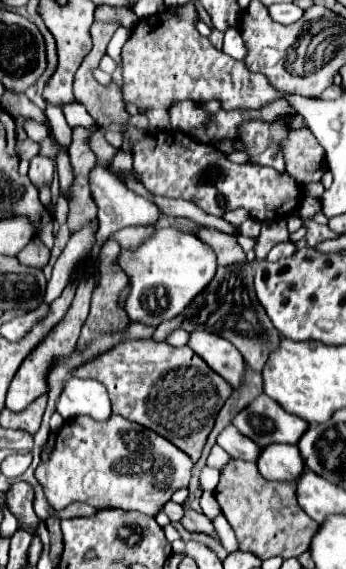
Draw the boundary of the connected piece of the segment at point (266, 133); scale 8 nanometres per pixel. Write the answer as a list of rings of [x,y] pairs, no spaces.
[[[248,121],[240,127],[238,139],[248,147],[248,155],[252,163],[270,165],[278,173],[284,173],[284,157],[280,149],[280,141],[286,139],[290,133],[286,121],[276,123],[262,123],[262,121]]]

